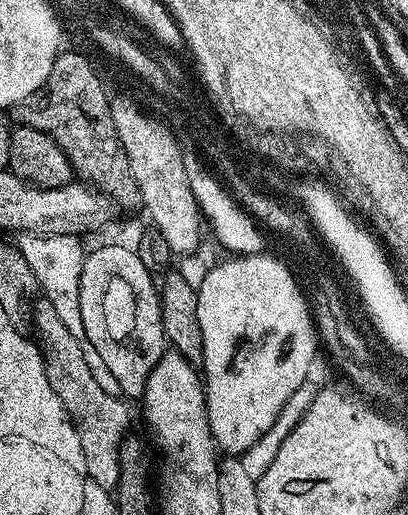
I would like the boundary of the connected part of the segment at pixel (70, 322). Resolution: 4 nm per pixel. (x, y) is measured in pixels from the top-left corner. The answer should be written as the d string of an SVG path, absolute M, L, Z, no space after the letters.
M22 234L18 240L17 248L22 257L29 263L29 267L33 271L34 277L38 280L44 298L53 303L57 315L60 316L65 327L72 332L73 337L82 340L85 363L89 364L89 371L97 379L97 383L104 388L104 392L108 392L109 395L114 397L120 397L122 396L120 383L110 374L109 369L105 367L105 363L102 362L102 356L97 352L97 347L86 340L84 323L81 320L80 303L80 277L86 254L80 243L81 241L73 236L45 237L35 234Z

